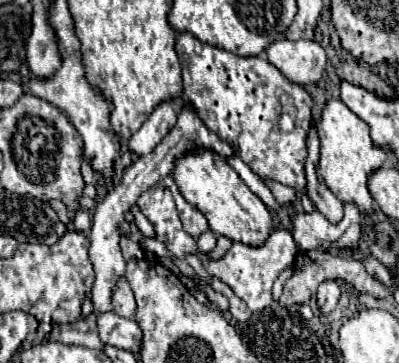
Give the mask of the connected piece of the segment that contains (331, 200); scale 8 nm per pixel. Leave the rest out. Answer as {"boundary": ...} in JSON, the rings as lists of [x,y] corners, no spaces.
{"boundary":[[[312,126],[308,134],[308,156],[306,156],[306,192],[310,200],[314,202],[316,210],[328,218],[328,222],[338,224],[342,220],[342,202],[326,188],[324,180],[320,180],[318,174],[318,140],[316,140],[316,128]]]}

